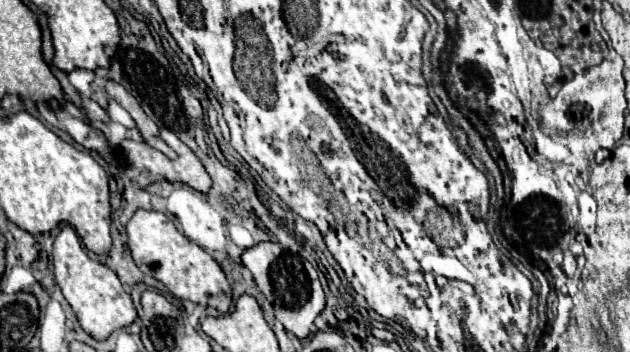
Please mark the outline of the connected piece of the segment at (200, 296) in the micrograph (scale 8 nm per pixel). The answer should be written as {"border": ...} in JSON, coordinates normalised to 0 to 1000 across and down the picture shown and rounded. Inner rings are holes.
{"border":[[[216,597],[216,608],[200,636],[200,659],[213,750],[229,778],[254,795],[286,852],[302,852],[317,869],[343,875],[349,892],[362,892],[368,824],[352,761],[327,710],[321,710],[314,693],[302,688],[286,653],[279,653],[267,614],[260,614],[257,602]]]}

